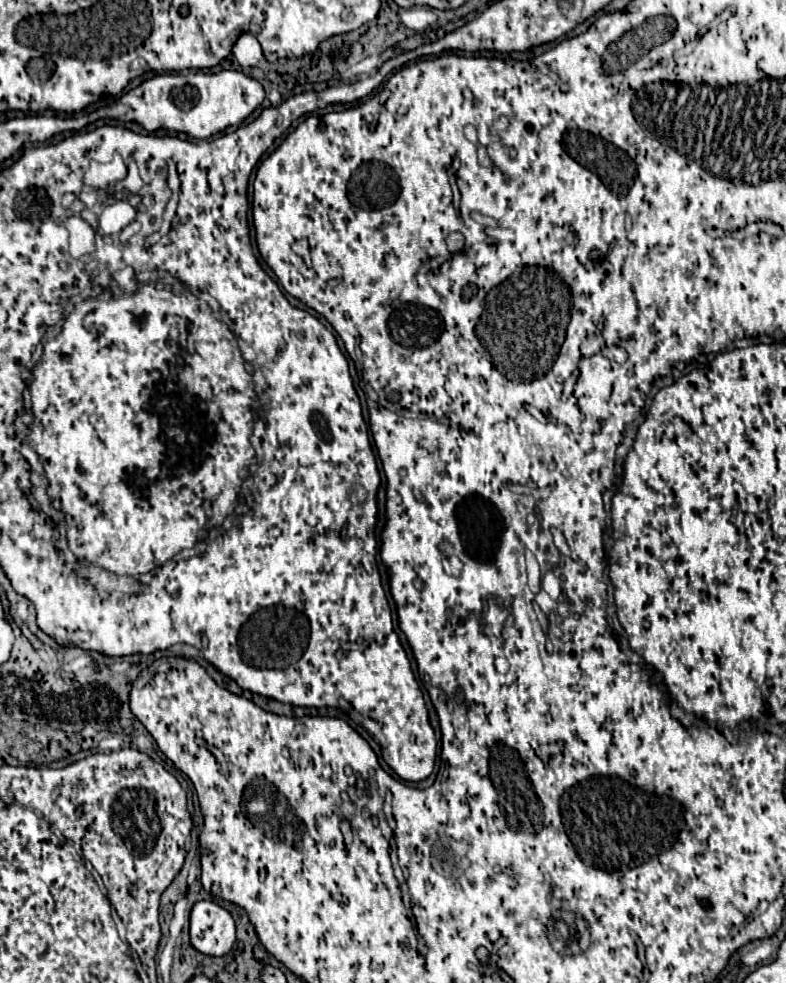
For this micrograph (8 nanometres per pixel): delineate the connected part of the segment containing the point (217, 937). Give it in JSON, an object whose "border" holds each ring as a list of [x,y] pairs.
{"border":[[[197,901],[191,909],[191,945],[211,957],[223,957],[234,947],[236,925],[229,911],[213,901]]]}

